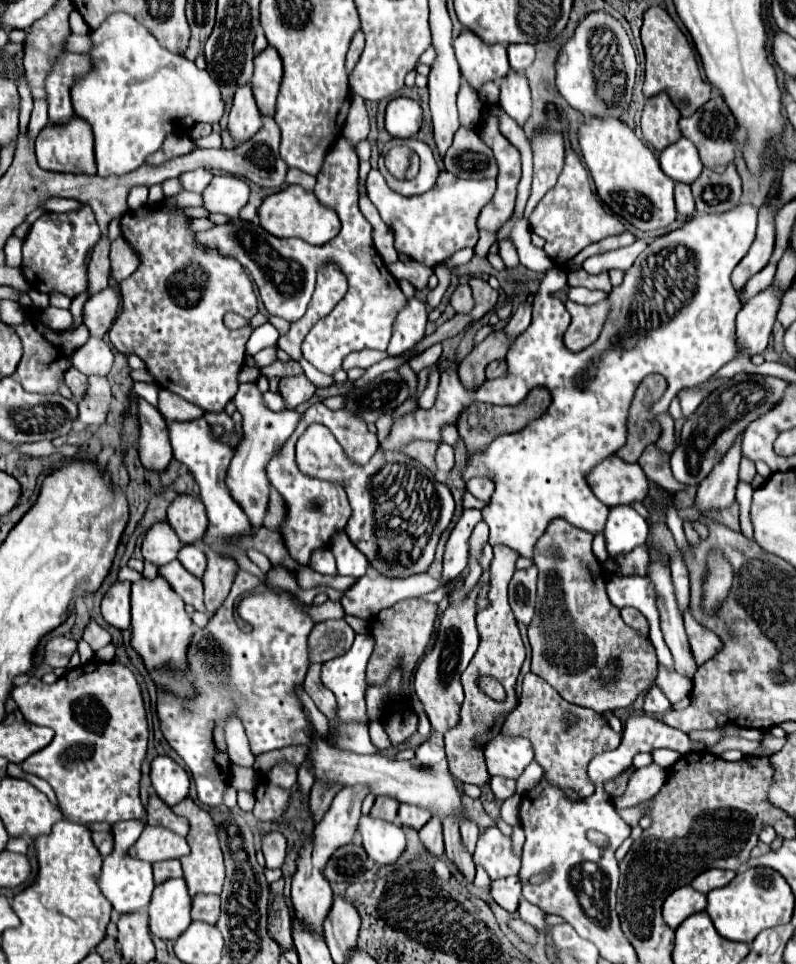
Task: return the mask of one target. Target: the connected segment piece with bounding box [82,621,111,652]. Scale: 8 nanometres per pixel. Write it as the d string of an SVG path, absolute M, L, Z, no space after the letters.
M91 621L91 625L84 629L82 639L96 652L111 642L111 635L106 629L101 629L95 621Z

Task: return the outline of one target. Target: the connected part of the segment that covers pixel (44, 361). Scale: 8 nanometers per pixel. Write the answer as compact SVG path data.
M29 309L25 315L27 315L25 317L27 321L23 321L21 325L15 327L15 333L19 335L19 339L23 343L23 359L16 369L19 383L29 393L55 393L59 389L63 375L73 365L75 349L79 349L89 339L89 331L85 325L79 325L77 329L57 333L47 325L41 311Z

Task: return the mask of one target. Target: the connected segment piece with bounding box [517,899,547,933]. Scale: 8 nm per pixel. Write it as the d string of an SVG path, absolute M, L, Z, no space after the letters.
M521 899L521 903L519 903L519 915L521 915L521 919L523 921L527 921L527 923L531 923L531 925L535 925L537 929L541 929L543 933L547 933L547 923L545 923L545 913L537 907L537 905L533 905L533 903L529 903L527 899Z

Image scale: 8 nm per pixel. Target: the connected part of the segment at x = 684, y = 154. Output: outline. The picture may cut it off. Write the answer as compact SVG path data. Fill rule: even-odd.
M685 137L663 149L659 155L659 163L673 181L687 185L693 183L703 171L703 163L695 151L695 145Z

